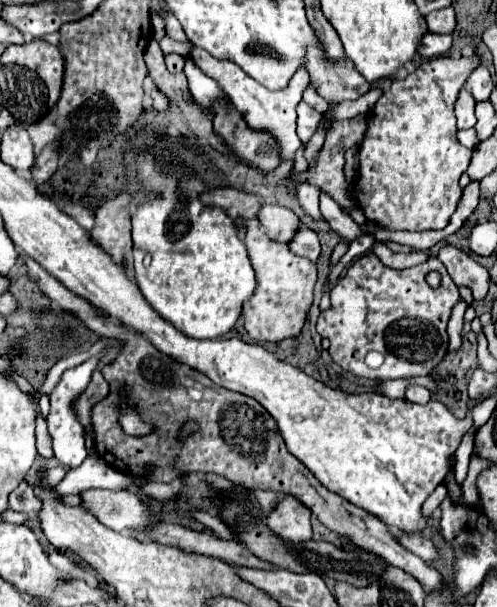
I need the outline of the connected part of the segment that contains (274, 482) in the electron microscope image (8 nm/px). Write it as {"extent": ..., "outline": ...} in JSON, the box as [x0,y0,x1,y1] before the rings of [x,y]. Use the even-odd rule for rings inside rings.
{"extent":[28,259,444,591],"outline":[[[28,259],[28,269],[30,277],[38,281],[42,293],[52,301],[52,309],[72,311],[84,321],[88,329],[96,331],[100,337],[120,337],[126,343],[116,361],[102,369],[104,379],[110,383],[110,395],[92,409],[94,449],[106,463],[120,471],[124,471],[126,465],[126,469],[134,473],[140,473],[142,467],[152,465],[150,479],[160,483],[172,483],[182,475],[200,471],[222,475],[234,485],[250,489],[270,489],[276,493],[292,495],[300,503],[304,503],[330,531],[338,533],[342,539],[348,537],[356,547],[376,553],[390,565],[404,569],[426,589],[432,591],[444,585],[442,575],[434,567],[424,563],[420,557],[400,547],[396,537],[382,521],[378,521],[366,509],[348,503],[340,495],[334,495],[310,471],[306,471],[306,467],[302,467],[302,463],[298,463],[298,459],[294,459],[294,455],[286,451],[286,443],[282,443],[282,435],[278,435],[274,419],[266,415],[266,409],[258,401],[242,393],[218,387],[206,375],[200,375],[184,363],[178,363],[168,355],[156,351],[156,347],[140,333],[122,325],[114,325],[114,321],[110,321],[108,317],[98,315],[98,311],[90,303],[82,301],[72,291],[66,291],[66,287],[58,279],[54,279],[38,263],[32,263],[32,259]],[[124,383],[130,391],[132,401],[140,407],[144,419],[152,421],[158,427],[156,433],[140,439],[132,439],[122,433],[116,421],[116,391]],[[186,421],[198,423],[198,431],[190,433],[182,441],[180,429]]]}

